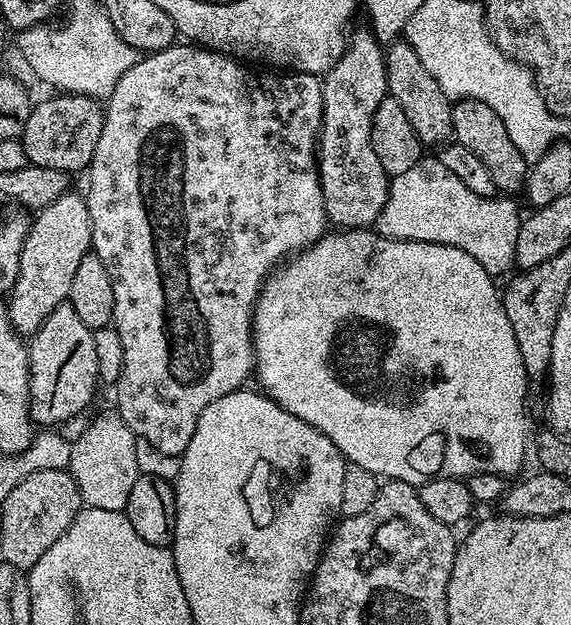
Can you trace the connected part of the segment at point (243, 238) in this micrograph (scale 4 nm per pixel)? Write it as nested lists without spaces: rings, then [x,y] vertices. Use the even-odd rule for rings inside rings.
[[[174,44],[166,50],[154,50],[138,57],[130,70],[123,72],[123,76],[115,84],[113,91],[109,93],[107,105],[104,107],[105,123],[103,132],[99,132],[99,144],[95,144],[95,156],[89,162],[87,175],[89,174],[89,194],[84,195],[85,203],[91,216],[91,232],[93,233],[92,253],[103,260],[103,268],[107,268],[107,276],[111,276],[111,288],[115,288],[115,312],[113,313],[112,325],[119,332],[119,340],[123,340],[123,372],[115,384],[117,390],[117,404],[115,410],[121,414],[131,432],[142,443],[154,446],[161,454],[184,454],[187,444],[191,444],[191,436],[195,436],[195,424],[199,424],[199,416],[203,416],[203,408],[207,404],[215,404],[219,396],[227,396],[231,392],[242,389],[245,382],[255,370],[253,360],[253,309],[257,306],[257,298],[261,294],[261,288],[265,285],[265,279],[278,269],[290,256],[302,251],[306,246],[312,246],[321,238],[327,230],[325,205],[323,204],[323,192],[321,181],[317,175],[317,133],[321,131],[321,117],[323,116],[323,88],[322,79],[315,74],[299,74],[296,72],[274,72],[269,68],[254,68],[244,61],[230,58],[227,54],[218,54],[216,50],[207,50],[196,44]]]

